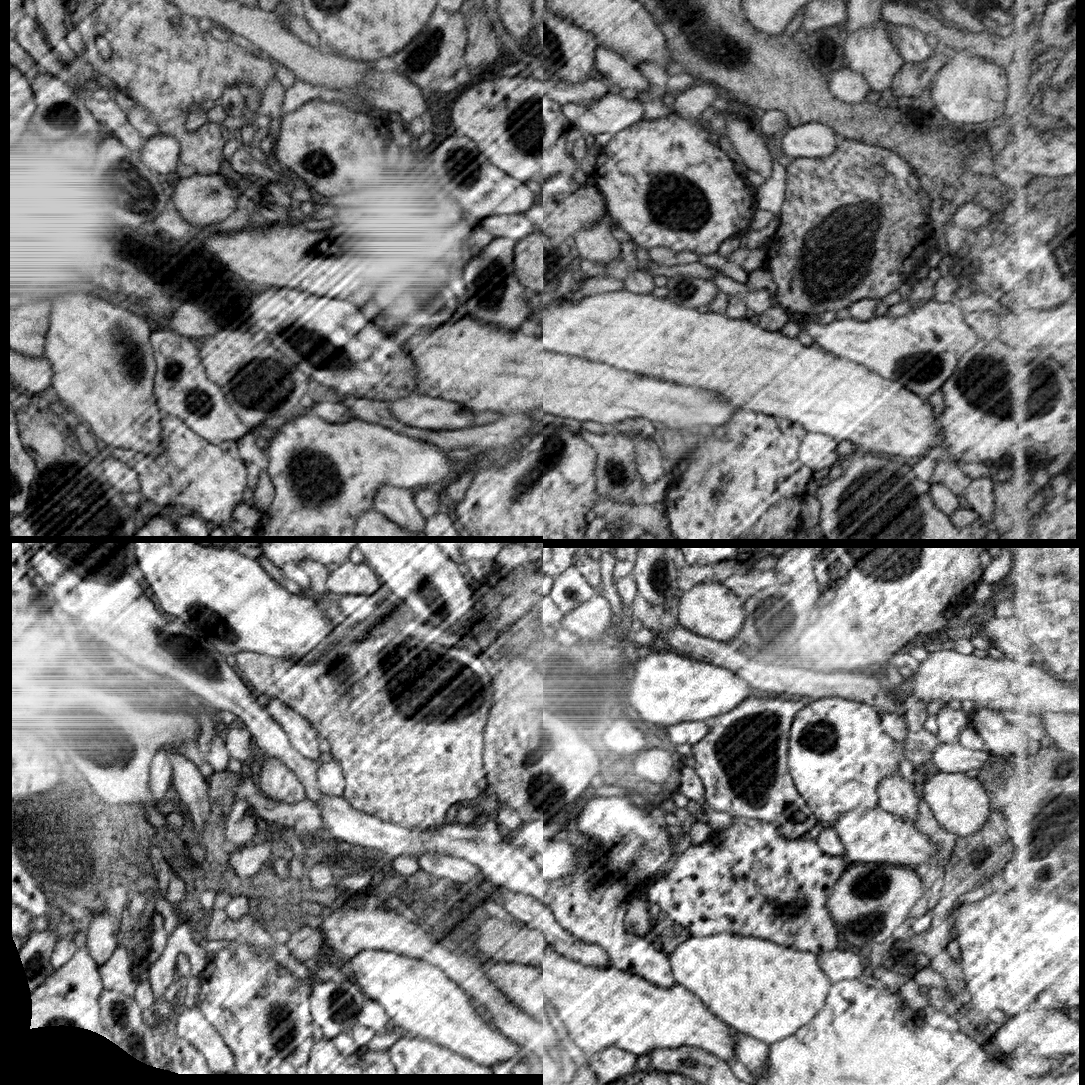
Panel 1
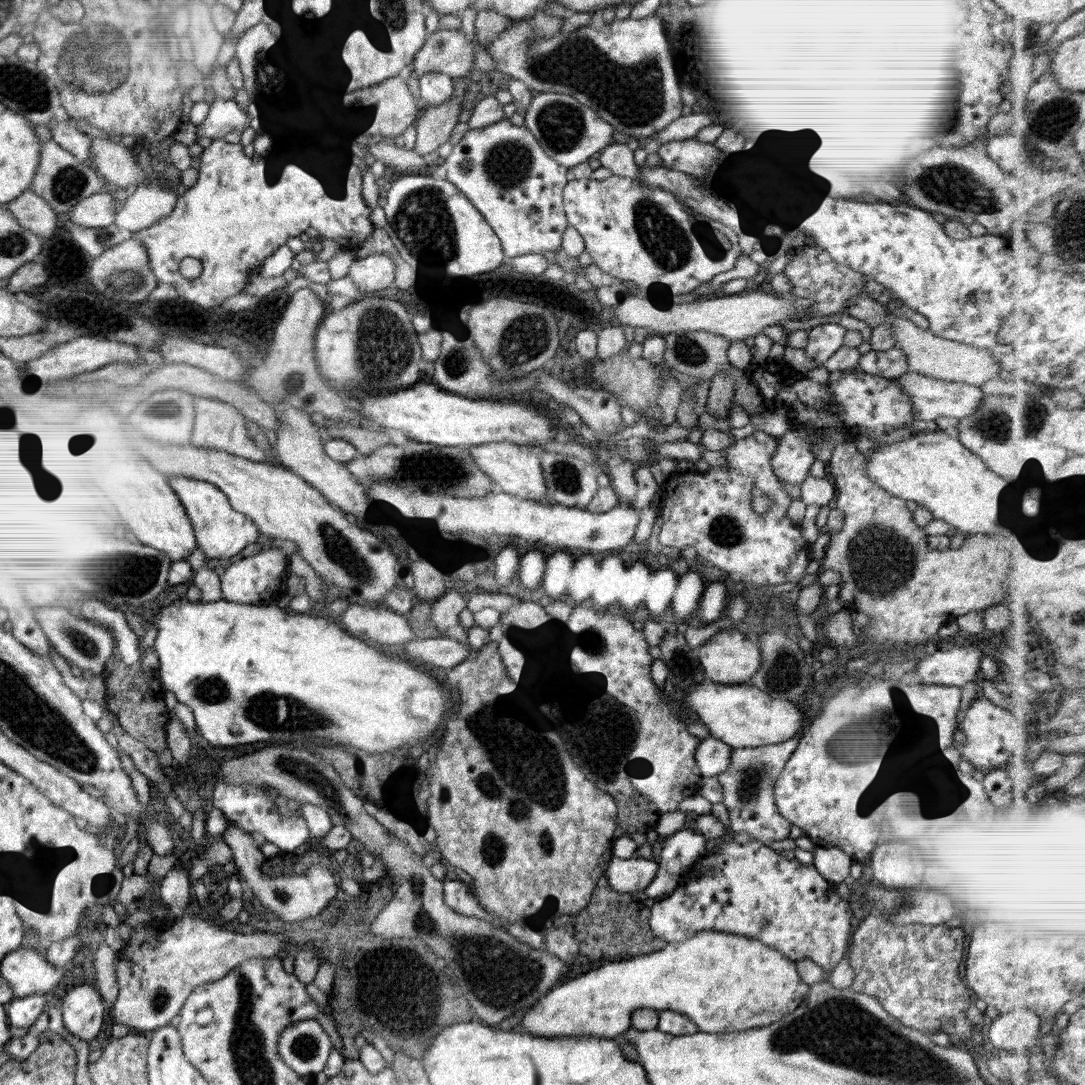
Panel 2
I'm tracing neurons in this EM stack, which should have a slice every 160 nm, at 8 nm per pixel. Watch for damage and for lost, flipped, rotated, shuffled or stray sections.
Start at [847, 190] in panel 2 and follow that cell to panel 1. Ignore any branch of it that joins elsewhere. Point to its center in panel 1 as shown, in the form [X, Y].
[807, 141]

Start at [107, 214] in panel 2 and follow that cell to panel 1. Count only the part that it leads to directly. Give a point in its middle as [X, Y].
[160, 153]

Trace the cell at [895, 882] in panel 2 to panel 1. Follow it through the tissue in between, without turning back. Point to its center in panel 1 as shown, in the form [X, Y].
[899, 796]

